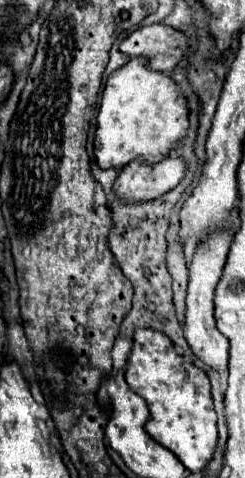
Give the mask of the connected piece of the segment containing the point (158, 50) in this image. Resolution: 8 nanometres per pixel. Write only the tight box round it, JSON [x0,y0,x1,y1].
[120,24,188,74]

